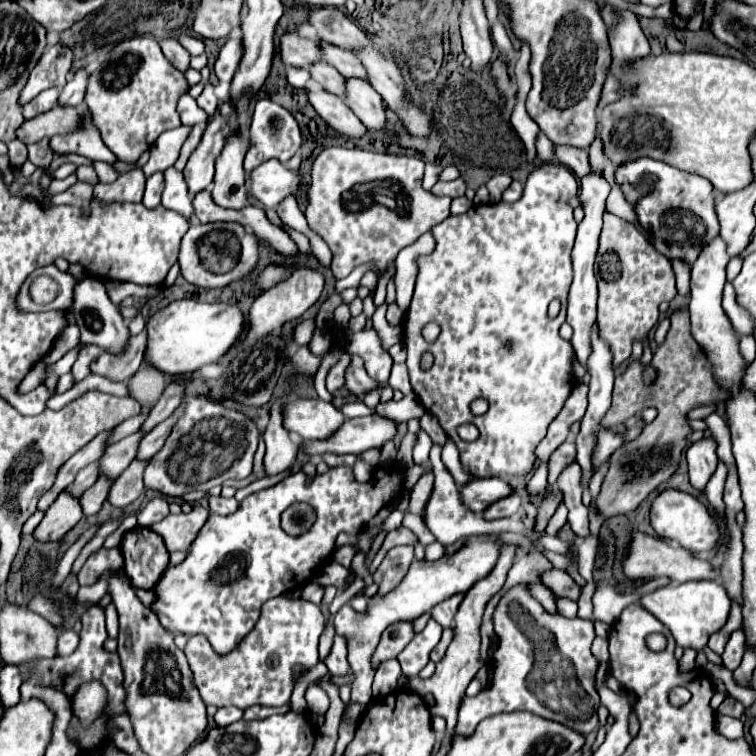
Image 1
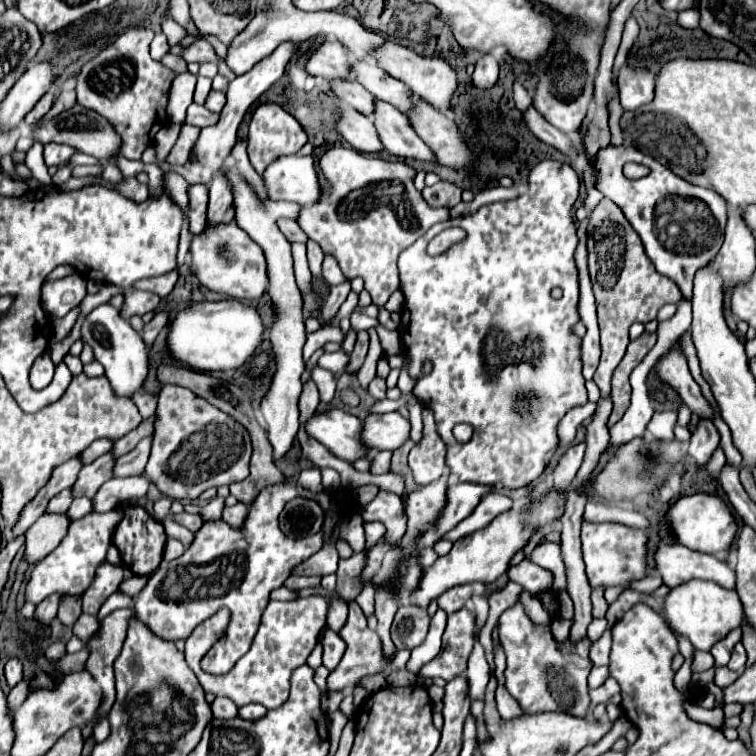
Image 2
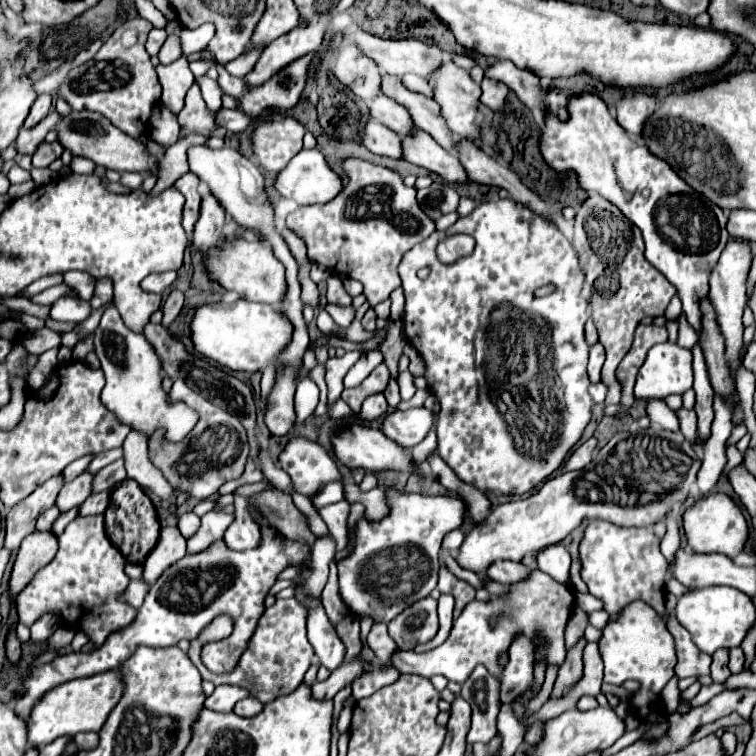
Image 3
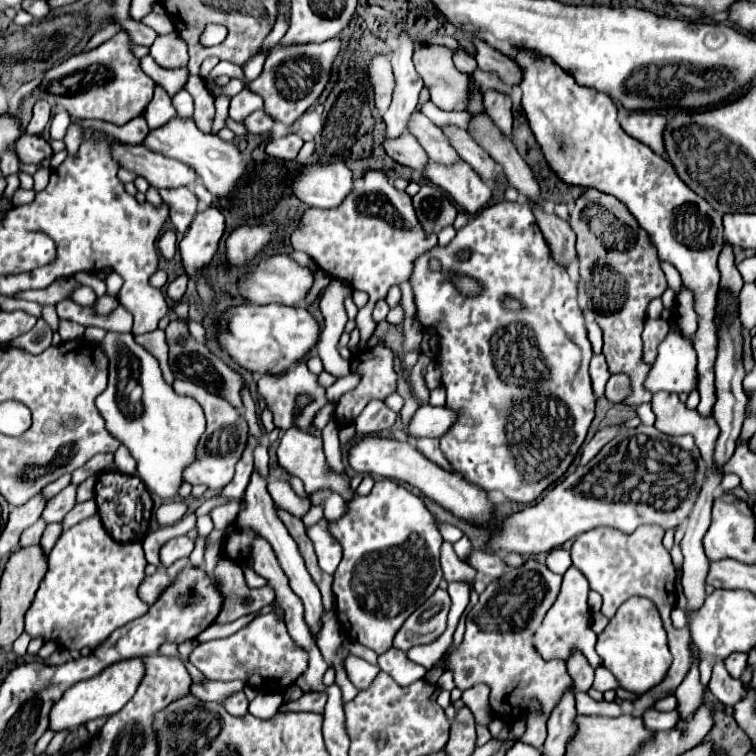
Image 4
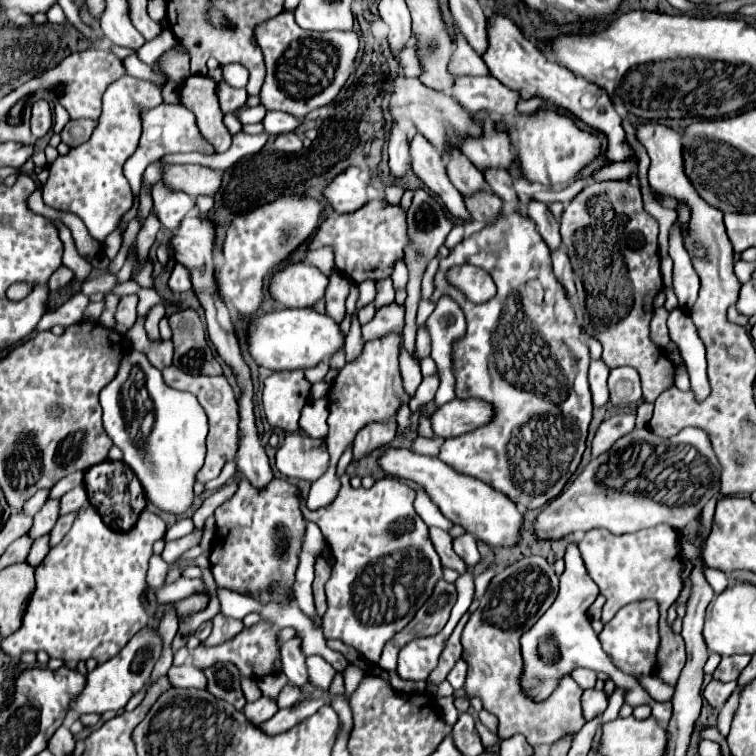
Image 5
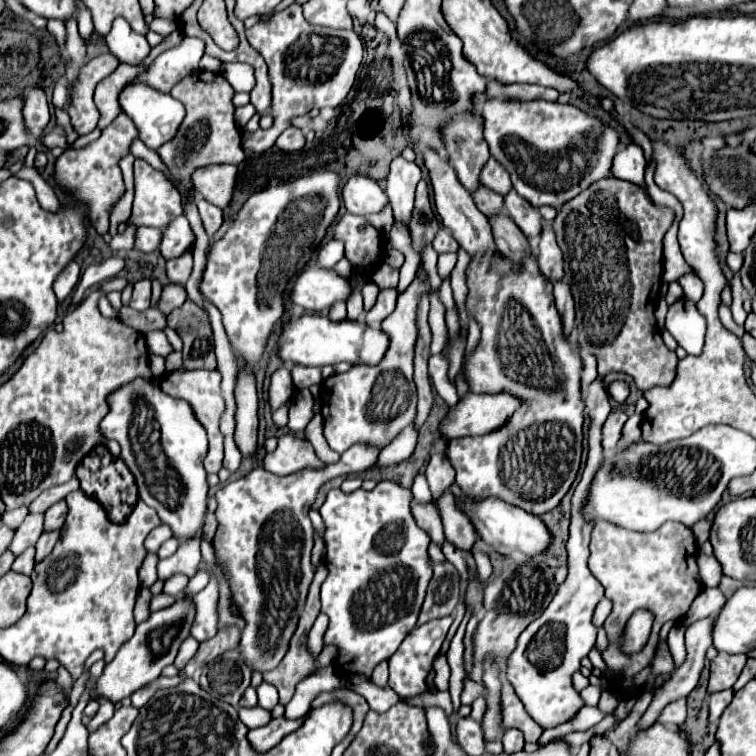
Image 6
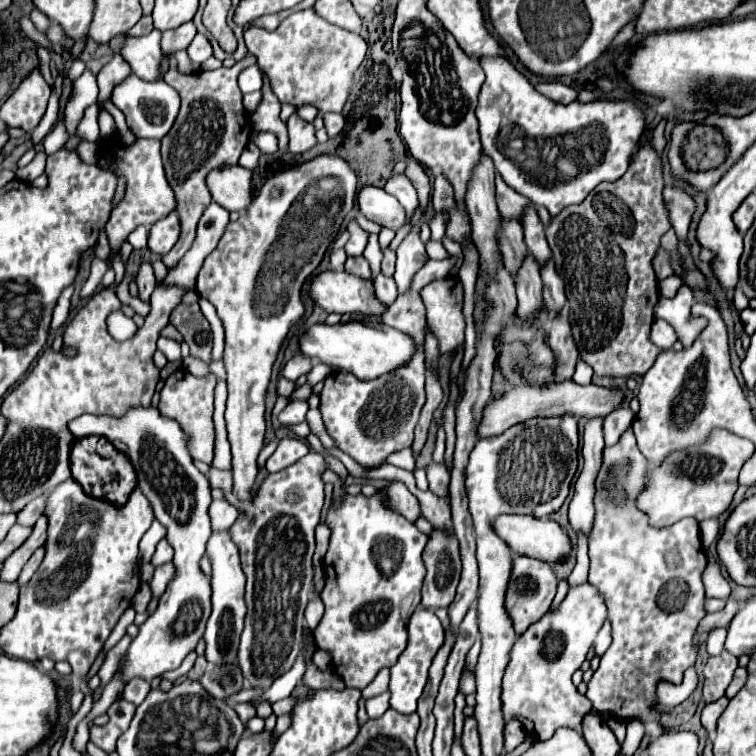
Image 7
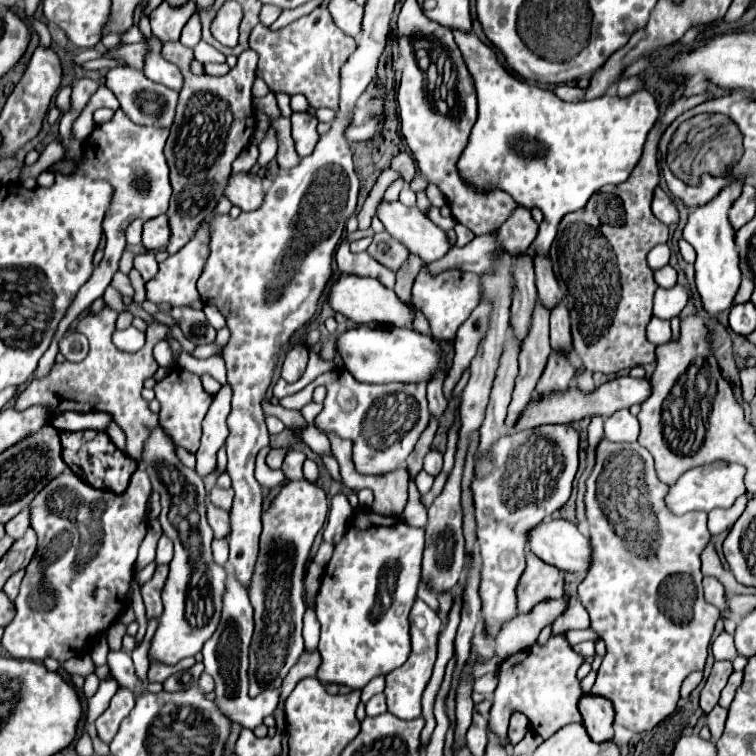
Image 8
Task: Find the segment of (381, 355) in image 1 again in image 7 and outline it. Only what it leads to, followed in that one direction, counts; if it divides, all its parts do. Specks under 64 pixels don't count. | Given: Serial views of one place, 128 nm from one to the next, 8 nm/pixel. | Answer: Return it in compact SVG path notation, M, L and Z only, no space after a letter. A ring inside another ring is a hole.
M308 452L304 458L300 458L298 462L294 462L292 466L280 470L278 474L270 474L264 484L260 486L258 494L254 496L254 518L248 520L246 516L238 516L238 520L232 524L230 532L232 532L232 540L236 542L236 546L240 548L240 560L242 560L242 570L246 574L246 604L248 604L248 614L246 614L246 628L242 632L242 640L240 640L240 648L238 648L238 660L240 660L240 668L244 678L248 680L248 684L252 688L260 688L266 690L272 686L272 682L276 678L280 678L282 674L286 674L294 662L296 656L300 654L300 644L302 644L302 630L304 630L304 608L308 604L308 592L312 588L312 554L314 554L314 530L320 524L322 518L322 506L324 506L324 482L320 480L320 472L326 468L324 460L320 454L316 452ZM210 466L208 478L210 478L212 488L222 488L222 490L226 492L226 498L228 498L234 506L238 506L238 502L236 502L236 498L234 498L233 478L231 477L231 472L228 470L218 470L218 468Z

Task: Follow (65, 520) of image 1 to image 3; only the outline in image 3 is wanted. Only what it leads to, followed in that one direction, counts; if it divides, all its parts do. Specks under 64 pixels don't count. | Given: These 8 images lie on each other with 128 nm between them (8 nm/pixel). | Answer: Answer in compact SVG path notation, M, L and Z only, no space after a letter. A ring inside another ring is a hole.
M32 532L22 540L22 546L18 550L18 556L10 574L10 582L8 582L8 592L12 602L16 602L18 594L30 584L34 574L42 566L54 560L56 550L58 550L58 544L52 532Z

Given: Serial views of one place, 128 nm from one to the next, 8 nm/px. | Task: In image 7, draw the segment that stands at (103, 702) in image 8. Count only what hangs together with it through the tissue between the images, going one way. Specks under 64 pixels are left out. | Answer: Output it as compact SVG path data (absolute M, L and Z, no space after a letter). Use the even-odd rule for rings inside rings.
M123 636L123 638L107 652L104 663L97 672L98 676L101 678L101 682L100 686L98 686L98 690L92 694L92 696L94 696L94 702L98 702L98 700L100 700L100 696L102 696L104 688L106 688L106 684L112 680L112 676L114 676L114 672L116 672L116 668L118 668L120 660L130 646L130 642L132 642L132 638L130 638L130 636Z

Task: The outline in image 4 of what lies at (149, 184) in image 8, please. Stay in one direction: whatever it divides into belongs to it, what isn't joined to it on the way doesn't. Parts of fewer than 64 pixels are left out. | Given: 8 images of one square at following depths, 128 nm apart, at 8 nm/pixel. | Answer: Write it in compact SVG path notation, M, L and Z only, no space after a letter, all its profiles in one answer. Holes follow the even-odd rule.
M188 188L178 190L160 190L162 200L170 206L170 222L176 232L186 232L194 214L196 214L196 196Z

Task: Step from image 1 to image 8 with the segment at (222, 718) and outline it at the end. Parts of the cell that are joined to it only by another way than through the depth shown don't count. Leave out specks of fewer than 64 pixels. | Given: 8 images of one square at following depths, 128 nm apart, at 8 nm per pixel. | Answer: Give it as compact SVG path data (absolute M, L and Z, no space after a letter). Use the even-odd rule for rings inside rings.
M112 650L108 654L108 666L110 666L110 672L114 674L114 678L118 680L120 686L128 686L130 690L140 690L140 694L144 692L144 684L134 674L130 654L120 652L120 650Z

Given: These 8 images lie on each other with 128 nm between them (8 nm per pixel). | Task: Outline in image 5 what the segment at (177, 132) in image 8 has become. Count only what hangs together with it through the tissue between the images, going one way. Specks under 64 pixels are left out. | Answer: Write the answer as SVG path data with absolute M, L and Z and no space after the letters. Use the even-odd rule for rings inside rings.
M190 76L180 88L180 104L194 112L196 126L202 138L214 146L214 152L226 152L232 144L232 134L222 122L224 114L216 88L218 84L208 76ZM174 264L172 276L170 276L170 288L174 292L186 292L192 290L192 282L190 282L190 270L186 270L182 264Z

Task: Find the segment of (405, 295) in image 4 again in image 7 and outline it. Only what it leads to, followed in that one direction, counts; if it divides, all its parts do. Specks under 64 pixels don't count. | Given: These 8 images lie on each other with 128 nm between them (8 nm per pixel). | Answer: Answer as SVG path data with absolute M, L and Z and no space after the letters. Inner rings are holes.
M436 213L433 219L430 220L429 226L431 229L431 239L435 241L442 241L445 235L446 223L448 220L448 214Z

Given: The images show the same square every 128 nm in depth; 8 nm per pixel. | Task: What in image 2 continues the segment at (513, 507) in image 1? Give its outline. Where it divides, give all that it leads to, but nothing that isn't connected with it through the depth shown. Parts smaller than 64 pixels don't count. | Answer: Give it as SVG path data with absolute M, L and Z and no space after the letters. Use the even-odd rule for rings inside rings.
M490 492L490 494L482 496L482 500L474 508L474 512L466 520L462 520L454 530L450 530L446 536L450 536L450 540L458 540L462 536L468 536L468 534L472 534L472 532L488 526L498 514L510 510L512 504L514 502L508 496L498 494L498 492Z

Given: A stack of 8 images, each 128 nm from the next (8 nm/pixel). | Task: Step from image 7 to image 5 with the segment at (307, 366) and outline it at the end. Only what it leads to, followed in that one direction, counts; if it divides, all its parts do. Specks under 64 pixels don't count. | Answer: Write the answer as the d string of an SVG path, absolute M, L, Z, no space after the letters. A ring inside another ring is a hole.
M320 362L318 366L314 366L310 370L304 370L304 374L306 374L306 378L308 378L310 384L316 384L316 382L324 382L328 370L330 370L328 368L328 362Z

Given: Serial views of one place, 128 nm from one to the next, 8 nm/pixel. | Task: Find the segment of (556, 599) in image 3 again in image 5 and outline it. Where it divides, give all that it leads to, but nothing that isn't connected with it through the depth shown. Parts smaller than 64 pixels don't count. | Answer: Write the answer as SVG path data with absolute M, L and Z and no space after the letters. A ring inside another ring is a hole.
M542 556L522 558L506 566L498 576L490 580L490 586L482 596L478 610L470 616L464 628L462 656L468 662L468 676L464 688L470 696L480 696L484 708L496 714L496 734L500 738L524 734L530 746L554 744L558 736L576 734L586 724L580 706L582 688L570 676L562 678L556 692L542 704L530 702L518 686L518 676L522 674L522 656L518 640L550 608L550 604L556 600L556 594L558 576L554 568Z

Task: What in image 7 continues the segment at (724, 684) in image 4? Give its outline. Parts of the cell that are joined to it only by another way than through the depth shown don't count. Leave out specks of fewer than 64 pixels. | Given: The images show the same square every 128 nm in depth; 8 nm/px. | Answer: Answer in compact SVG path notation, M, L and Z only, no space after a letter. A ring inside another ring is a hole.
M720 698L720 700L710 702L710 704L704 706L704 710L702 710L702 726L708 730L710 736L716 732L716 722L722 716L722 712L726 710L726 706L728 706L728 698Z

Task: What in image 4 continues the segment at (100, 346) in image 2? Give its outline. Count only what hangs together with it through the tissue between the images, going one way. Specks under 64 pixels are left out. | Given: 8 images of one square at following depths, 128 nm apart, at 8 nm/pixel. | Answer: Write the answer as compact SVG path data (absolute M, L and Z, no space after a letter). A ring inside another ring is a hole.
M102 296L96 300L94 310L96 310L96 314L110 314L116 306L118 306L118 300L114 296ZM108 332L104 340L100 342L110 358L110 376L108 376L108 388L96 398L96 408L100 410L106 430L124 444L132 458L136 460L136 472L140 480L146 484L146 488L154 494L158 494L164 500L178 498L180 486L184 484L184 470L190 466L190 462L198 460L198 442L206 430L206 418L202 406L190 396L180 396L168 386L162 378L162 370L158 366L158 360L146 352L142 346L138 346L132 338L132 334L116 334Z

